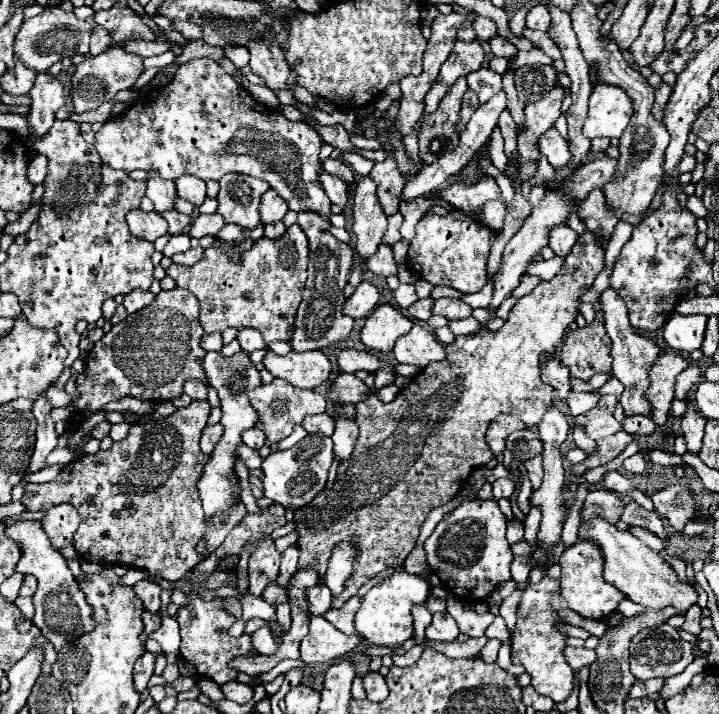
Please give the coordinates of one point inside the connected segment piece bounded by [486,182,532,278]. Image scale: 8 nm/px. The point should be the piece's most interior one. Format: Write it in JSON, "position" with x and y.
{"position":[518,209]}

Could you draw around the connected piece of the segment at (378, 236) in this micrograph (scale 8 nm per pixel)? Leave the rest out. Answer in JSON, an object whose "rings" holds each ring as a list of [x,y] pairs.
{"rings":[[[362,176],[354,186],[352,196],[352,234],[356,236],[358,260],[354,262],[350,282],[358,286],[362,282],[362,262],[372,256],[386,232],[386,214],[376,198],[376,186],[370,176]]]}

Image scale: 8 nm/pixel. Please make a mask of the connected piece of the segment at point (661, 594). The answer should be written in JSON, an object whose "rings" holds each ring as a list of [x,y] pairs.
{"rings":[[[592,518],[580,524],[580,538],[590,538],[596,540],[602,546],[604,552],[604,580],[616,586],[620,592],[624,592],[632,602],[642,604],[646,608],[654,610],[664,610],[672,606],[678,616],[684,616],[690,606],[698,602],[698,592],[692,584],[680,582],[678,574],[672,570],[672,566],[652,548],[648,548],[644,542],[640,542],[634,534],[628,530],[618,530],[614,524],[602,520],[602,518]]]}

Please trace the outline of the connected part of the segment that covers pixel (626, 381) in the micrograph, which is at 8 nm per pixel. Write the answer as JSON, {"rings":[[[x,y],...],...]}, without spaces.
{"rings":[[[606,288],[598,296],[598,310],[604,316],[604,326],[606,326],[610,340],[612,340],[612,358],[614,358],[614,362],[622,362],[622,368],[620,366],[616,368],[616,376],[624,384],[624,392],[620,396],[620,404],[624,408],[624,414],[628,414],[628,416],[630,414],[650,416],[650,402],[648,402],[644,392],[648,388],[648,372],[650,372],[654,360],[658,358],[660,346],[654,340],[644,338],[636,330],[632,330],[630,320],[626,316],[626,312],[628,312],[626,304],[622,302],[622,298],[618,298],[618,294],[614,294],[614,290]]]}

